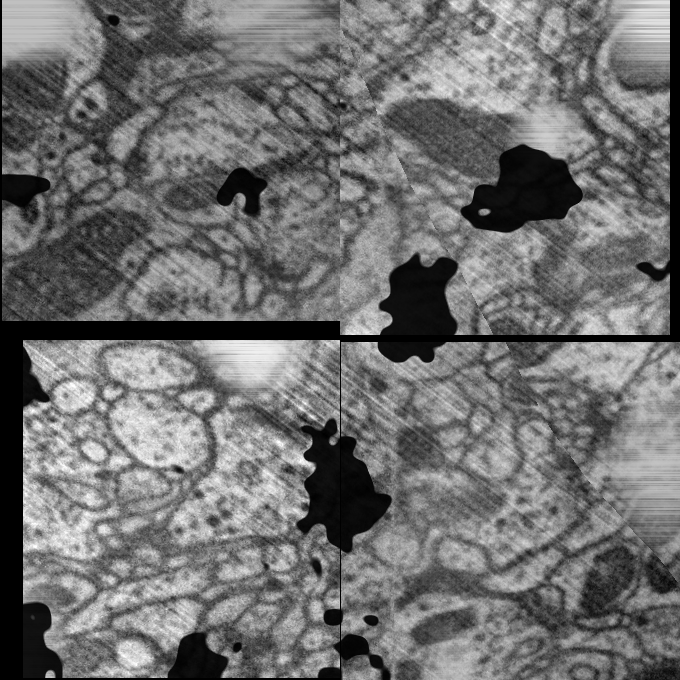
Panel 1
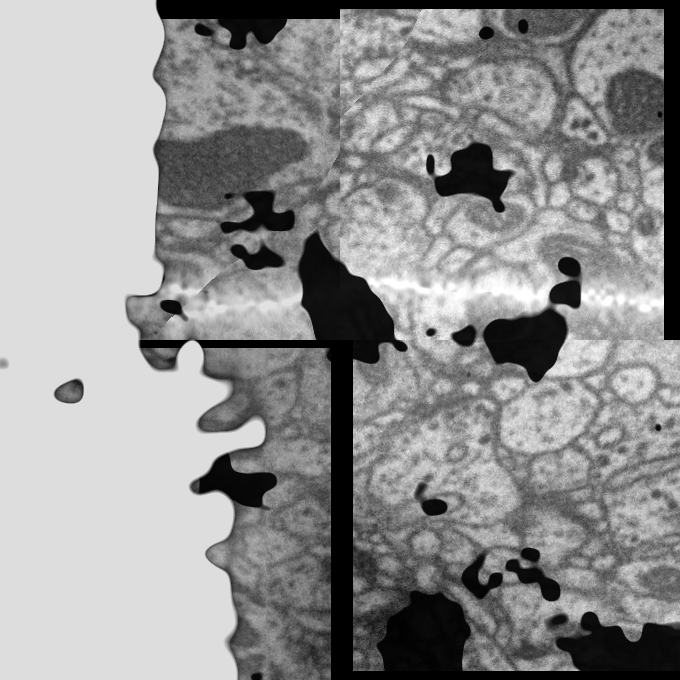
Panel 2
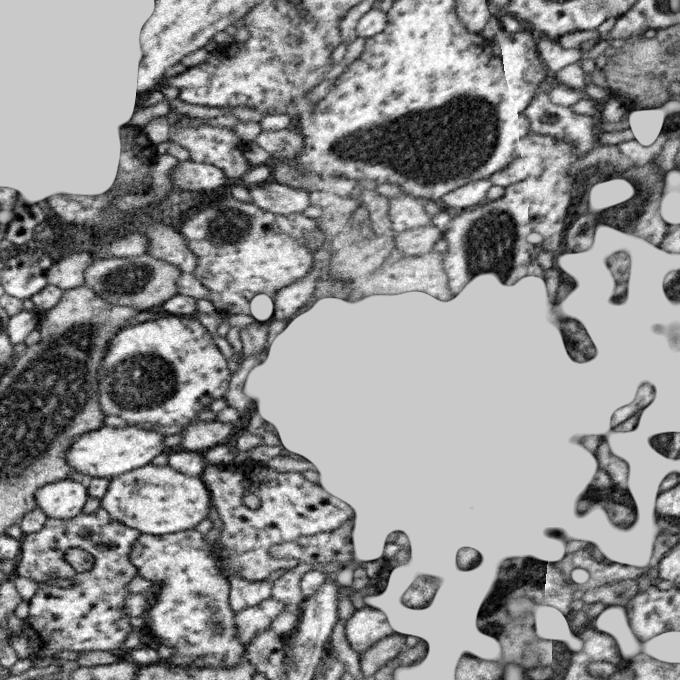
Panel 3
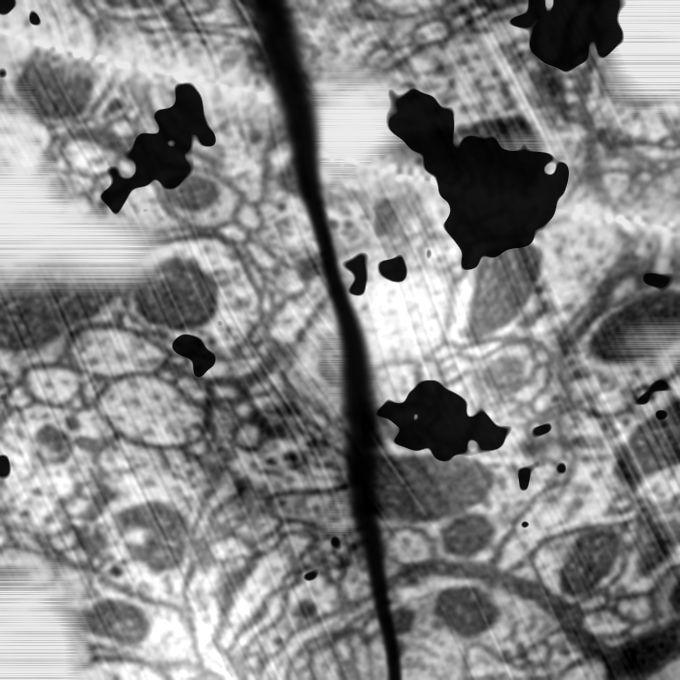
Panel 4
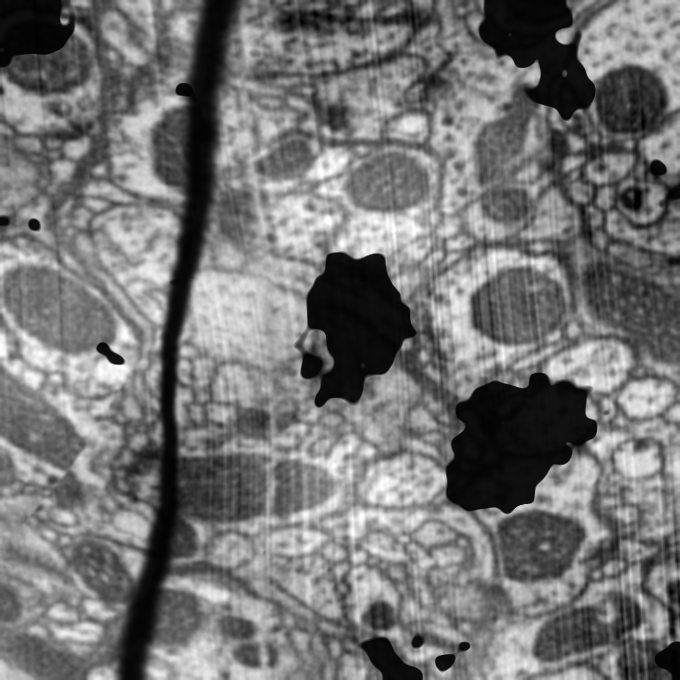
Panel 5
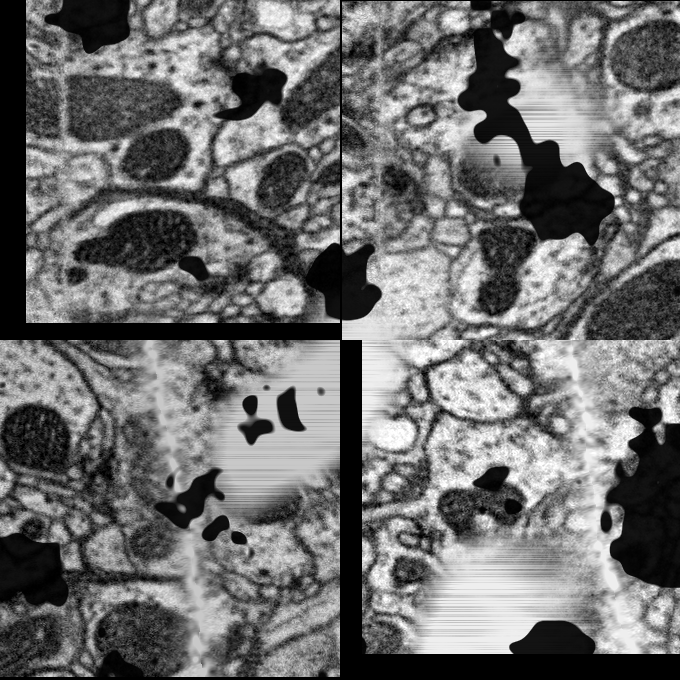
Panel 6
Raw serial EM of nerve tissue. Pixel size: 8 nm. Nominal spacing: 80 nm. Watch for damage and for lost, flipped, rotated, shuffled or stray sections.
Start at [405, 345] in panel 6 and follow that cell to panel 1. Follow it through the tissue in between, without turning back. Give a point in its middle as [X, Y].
[149, 368]

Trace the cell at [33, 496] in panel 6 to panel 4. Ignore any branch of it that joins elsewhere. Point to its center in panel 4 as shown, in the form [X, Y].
[85, 156]

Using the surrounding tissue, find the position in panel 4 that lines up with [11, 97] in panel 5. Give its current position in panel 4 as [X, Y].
[671, 108]

